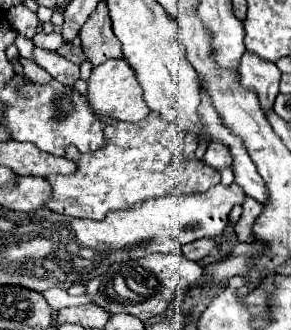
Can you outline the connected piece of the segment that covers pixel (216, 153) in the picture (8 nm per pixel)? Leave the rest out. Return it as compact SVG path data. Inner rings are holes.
M211 141L209 147L207 147L207 153L203 157L203 161L215 169L223 169L223 167L229 167L231 165L231 153L229 149L225 149L223 143L215 143Z

